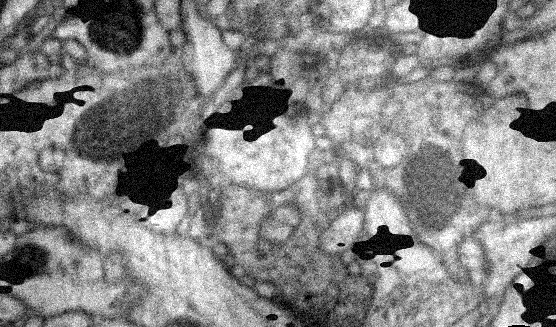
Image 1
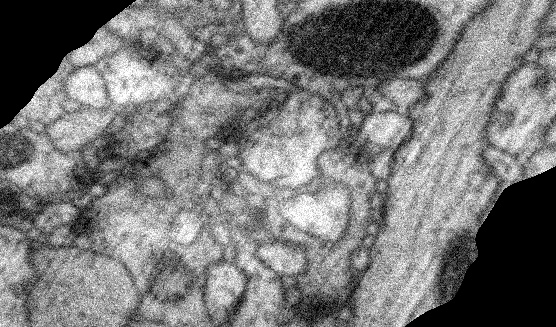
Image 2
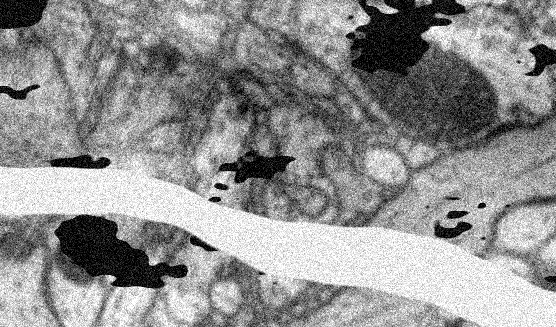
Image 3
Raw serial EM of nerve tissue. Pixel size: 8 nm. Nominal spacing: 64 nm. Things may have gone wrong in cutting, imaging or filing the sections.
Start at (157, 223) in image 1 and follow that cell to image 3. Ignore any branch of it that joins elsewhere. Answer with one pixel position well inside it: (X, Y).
(386, 165)

